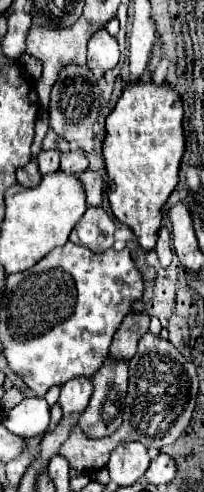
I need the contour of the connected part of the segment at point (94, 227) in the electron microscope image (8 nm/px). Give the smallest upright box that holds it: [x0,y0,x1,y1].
[70,206,116,252]

